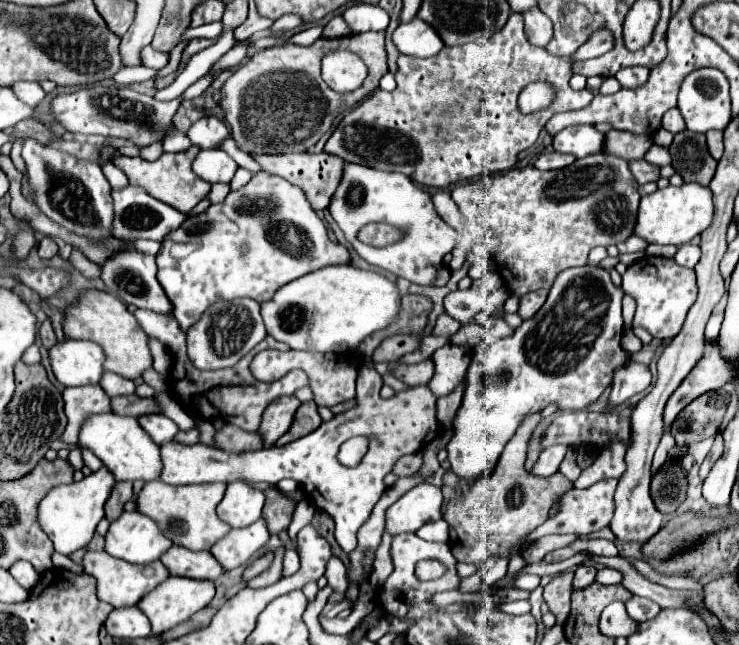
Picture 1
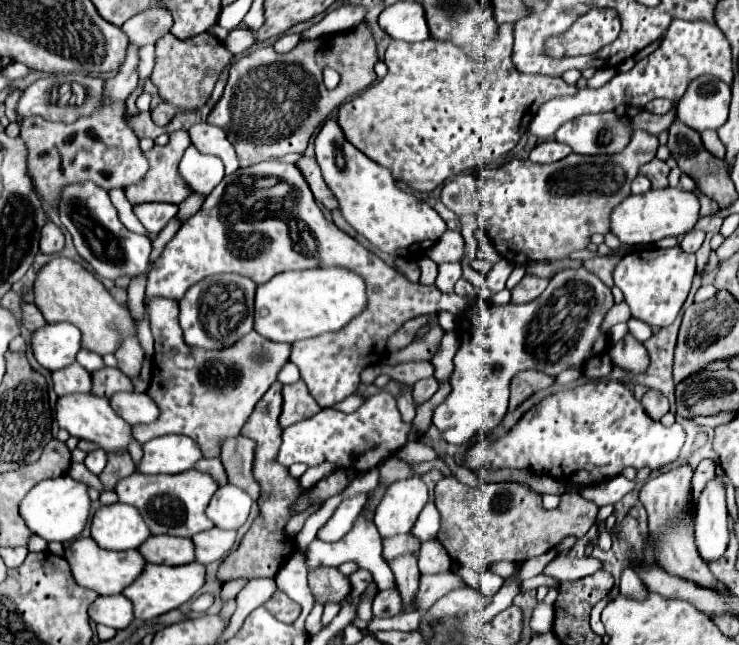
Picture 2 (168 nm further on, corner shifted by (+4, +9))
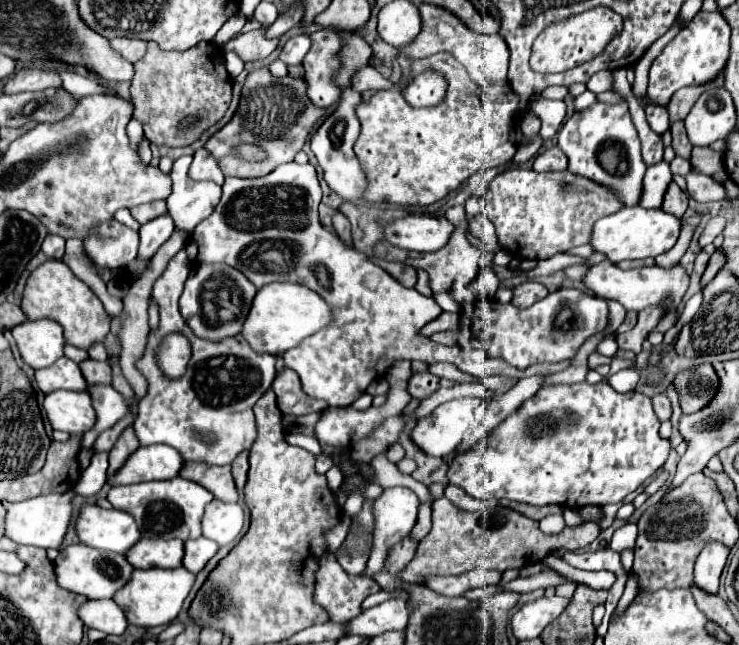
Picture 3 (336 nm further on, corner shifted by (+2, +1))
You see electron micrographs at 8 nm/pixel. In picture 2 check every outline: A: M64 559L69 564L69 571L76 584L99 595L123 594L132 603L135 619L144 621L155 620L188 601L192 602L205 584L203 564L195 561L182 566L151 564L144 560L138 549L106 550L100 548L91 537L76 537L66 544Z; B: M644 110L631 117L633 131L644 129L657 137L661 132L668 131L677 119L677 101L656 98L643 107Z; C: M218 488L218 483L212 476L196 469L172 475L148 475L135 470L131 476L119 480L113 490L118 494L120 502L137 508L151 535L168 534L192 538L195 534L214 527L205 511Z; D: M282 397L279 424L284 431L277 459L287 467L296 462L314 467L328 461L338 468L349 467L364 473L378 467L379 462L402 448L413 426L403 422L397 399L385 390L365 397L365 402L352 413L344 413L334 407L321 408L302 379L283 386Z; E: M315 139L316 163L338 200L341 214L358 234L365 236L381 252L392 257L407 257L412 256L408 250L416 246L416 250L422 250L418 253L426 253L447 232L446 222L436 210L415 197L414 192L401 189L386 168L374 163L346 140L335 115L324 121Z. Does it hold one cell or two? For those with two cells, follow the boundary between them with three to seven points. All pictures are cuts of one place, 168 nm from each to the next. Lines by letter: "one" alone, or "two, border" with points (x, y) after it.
A: two, border (146, 562), (138, 575), (120, 592)
B: two, border (673, 101), (670, 109), (661, 114), (652, 113), (644, 109)
C: one
D: two, border (321, 409), (302, 419), (283, 429)
E: one

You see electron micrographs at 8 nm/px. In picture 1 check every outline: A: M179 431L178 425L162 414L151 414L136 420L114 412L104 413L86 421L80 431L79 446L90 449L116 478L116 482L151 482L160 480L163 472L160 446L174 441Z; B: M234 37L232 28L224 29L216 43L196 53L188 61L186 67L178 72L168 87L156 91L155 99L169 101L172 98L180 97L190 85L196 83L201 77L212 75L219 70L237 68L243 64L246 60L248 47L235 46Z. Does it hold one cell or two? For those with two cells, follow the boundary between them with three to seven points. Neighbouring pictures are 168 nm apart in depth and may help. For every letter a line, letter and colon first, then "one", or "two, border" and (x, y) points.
A: two, border (137, 419), (139, 425), (159, 446)
B: two, border (234, 45), (219, 59), (206, 74)

